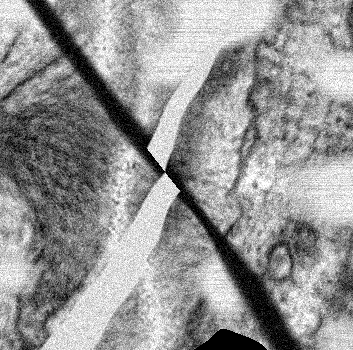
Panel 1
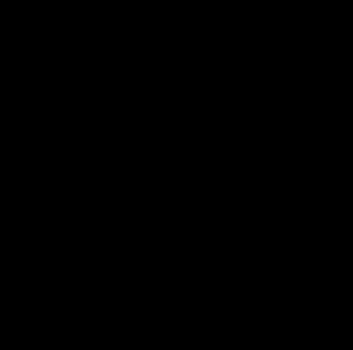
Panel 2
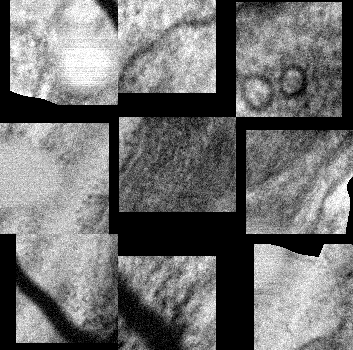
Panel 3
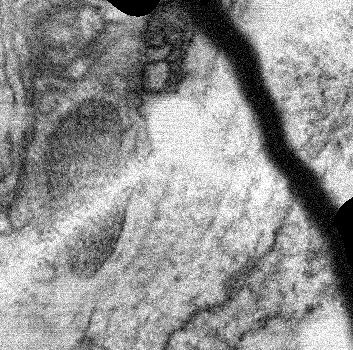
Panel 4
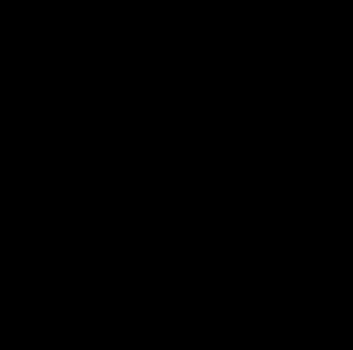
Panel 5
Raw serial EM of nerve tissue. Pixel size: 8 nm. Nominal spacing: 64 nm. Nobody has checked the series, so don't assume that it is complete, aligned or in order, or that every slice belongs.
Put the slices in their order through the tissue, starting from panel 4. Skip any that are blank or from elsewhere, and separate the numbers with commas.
4, 3, 1

